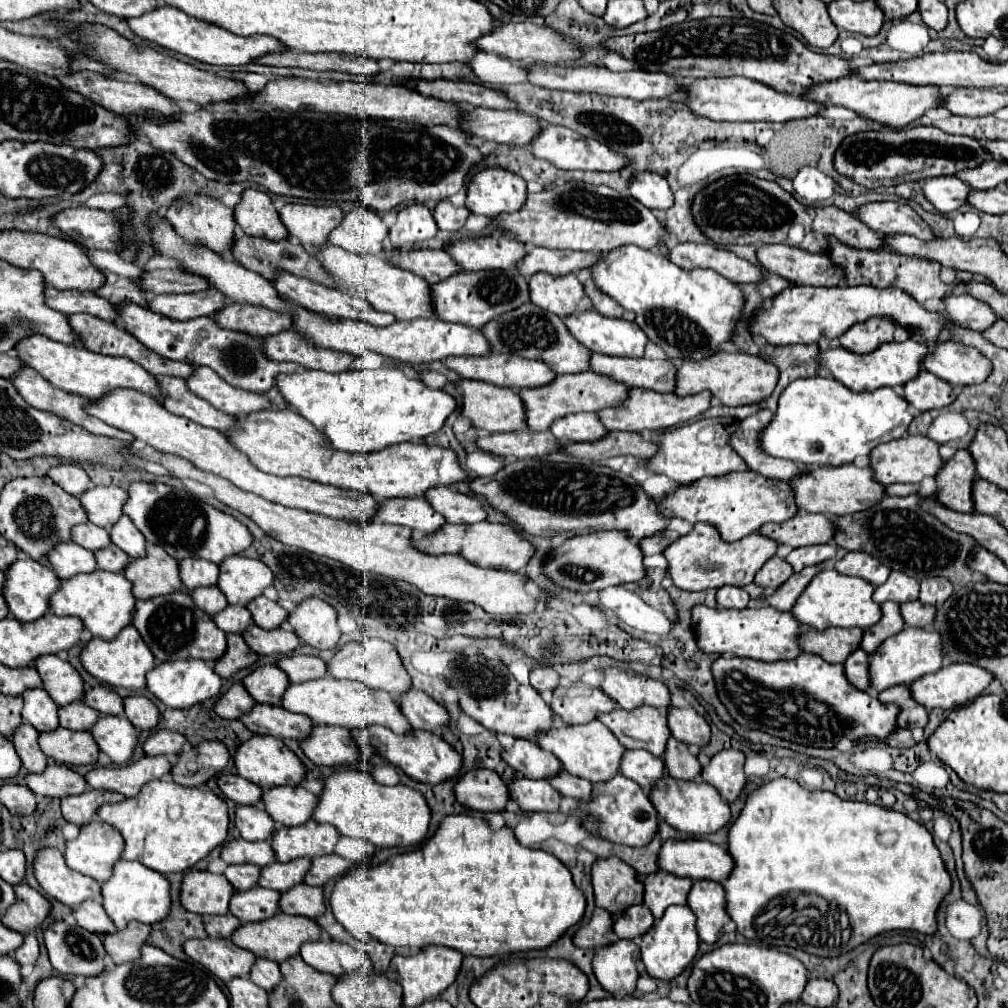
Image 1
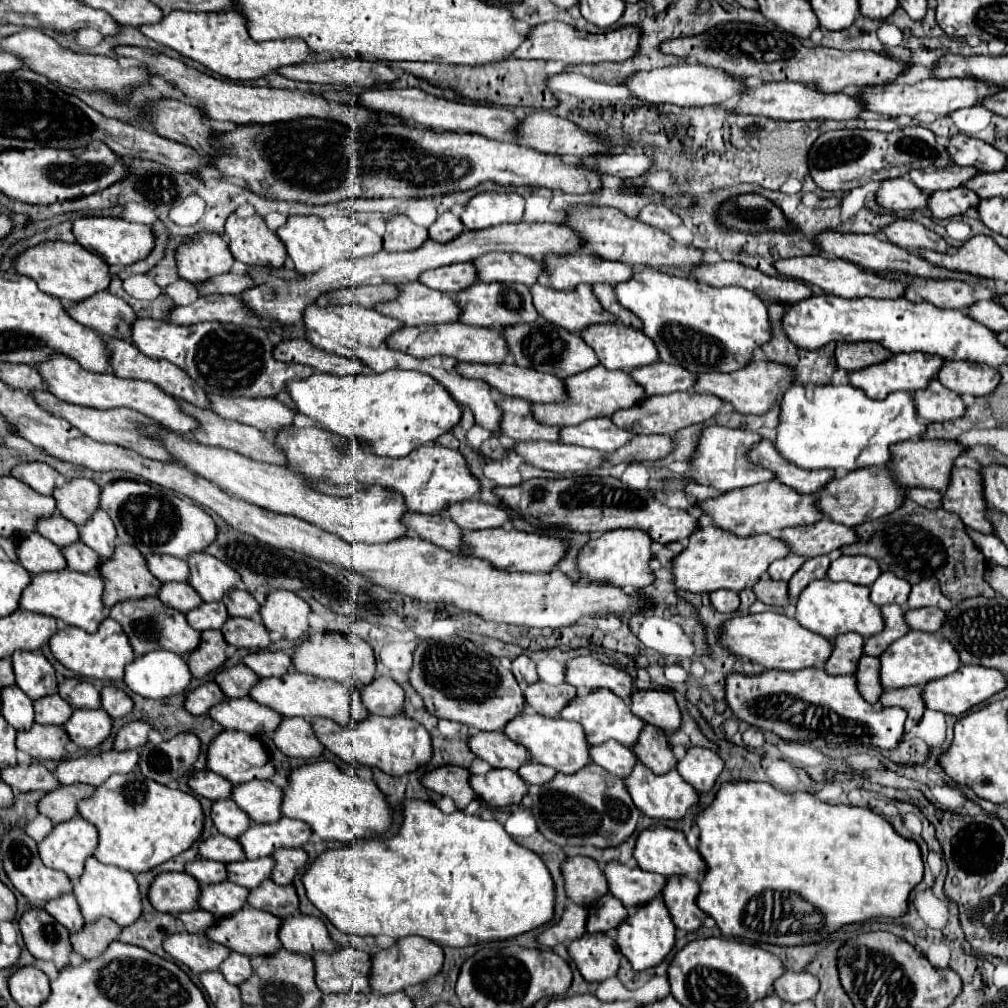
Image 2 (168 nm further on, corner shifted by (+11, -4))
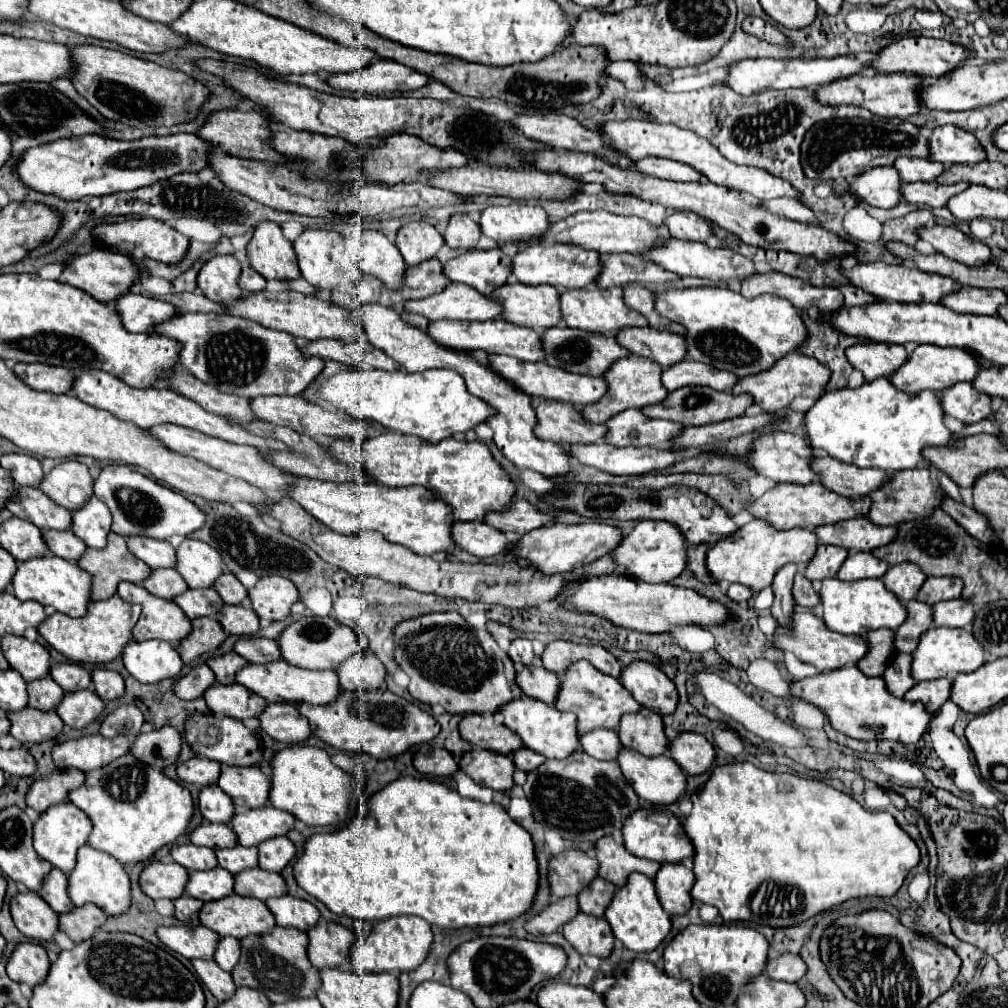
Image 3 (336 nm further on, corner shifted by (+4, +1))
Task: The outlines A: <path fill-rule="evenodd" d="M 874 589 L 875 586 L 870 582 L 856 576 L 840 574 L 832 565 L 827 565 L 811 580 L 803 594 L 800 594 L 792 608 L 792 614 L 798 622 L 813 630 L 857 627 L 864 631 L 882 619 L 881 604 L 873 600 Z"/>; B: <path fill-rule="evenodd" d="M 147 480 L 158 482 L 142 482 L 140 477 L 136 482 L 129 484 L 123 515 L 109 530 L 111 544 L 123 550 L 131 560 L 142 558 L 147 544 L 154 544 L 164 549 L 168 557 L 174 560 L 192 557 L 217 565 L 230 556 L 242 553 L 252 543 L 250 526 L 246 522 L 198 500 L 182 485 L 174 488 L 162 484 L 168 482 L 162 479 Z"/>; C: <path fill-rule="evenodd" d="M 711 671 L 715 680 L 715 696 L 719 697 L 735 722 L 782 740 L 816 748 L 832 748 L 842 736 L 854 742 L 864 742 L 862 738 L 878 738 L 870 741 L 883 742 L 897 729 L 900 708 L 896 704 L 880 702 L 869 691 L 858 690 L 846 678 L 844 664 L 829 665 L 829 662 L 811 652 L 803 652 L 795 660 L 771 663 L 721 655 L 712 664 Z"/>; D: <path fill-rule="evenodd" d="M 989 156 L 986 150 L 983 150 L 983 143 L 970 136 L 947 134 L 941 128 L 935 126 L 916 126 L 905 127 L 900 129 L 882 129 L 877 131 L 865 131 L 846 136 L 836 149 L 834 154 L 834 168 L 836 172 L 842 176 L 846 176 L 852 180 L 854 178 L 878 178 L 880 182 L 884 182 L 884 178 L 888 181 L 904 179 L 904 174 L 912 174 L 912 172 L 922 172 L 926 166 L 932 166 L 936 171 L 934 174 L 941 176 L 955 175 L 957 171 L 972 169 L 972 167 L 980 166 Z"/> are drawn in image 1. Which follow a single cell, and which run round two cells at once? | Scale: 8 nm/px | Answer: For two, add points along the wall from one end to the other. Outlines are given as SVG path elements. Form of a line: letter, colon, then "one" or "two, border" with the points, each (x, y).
A: one
B: two, border (123, 515), (131, 521), (147, 543)
C: one
D: one

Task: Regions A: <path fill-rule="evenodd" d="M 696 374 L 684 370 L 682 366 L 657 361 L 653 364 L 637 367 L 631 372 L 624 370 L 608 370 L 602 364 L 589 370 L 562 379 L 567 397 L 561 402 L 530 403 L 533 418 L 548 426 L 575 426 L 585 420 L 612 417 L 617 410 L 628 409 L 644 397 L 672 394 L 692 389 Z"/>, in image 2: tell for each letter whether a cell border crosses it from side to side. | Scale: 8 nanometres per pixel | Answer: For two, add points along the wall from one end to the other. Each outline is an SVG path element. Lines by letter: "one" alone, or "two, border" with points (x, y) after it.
A: two, border (628, 372), (643, 388), (646, 396)

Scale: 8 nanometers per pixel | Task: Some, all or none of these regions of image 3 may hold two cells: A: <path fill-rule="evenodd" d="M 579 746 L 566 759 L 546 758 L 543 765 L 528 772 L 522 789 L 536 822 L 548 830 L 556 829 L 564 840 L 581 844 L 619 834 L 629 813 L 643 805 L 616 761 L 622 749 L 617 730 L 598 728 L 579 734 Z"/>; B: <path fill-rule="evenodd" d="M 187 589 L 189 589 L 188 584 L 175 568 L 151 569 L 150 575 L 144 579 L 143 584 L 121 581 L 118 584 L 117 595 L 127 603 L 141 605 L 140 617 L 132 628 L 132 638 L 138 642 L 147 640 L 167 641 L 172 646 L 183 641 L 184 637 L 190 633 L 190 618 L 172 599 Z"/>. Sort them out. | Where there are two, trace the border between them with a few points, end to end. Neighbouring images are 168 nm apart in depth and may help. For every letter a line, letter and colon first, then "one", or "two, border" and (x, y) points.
A: two, border (579, 747), (595, 758), (615, 760)
B: two, border (143, 584), (148, 591), (157, 597), (171, 600)

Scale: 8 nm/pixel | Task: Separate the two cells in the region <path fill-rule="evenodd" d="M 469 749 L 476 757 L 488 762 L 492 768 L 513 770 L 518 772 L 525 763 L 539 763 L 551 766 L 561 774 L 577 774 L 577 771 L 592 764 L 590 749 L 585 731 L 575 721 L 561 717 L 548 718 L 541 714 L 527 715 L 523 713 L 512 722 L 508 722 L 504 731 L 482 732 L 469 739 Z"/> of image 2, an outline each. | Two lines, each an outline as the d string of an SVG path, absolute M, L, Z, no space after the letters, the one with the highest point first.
M523 713L517 718L513 718L512 722L508 722L504 728L510 740L525 746L532 756L533 763L551 766L561 774L577 774L577 771L592 764L590 759L590 749L585 731L582 726L575 721L564 720L561 717L548 718L541 714L527 715Z
M505 731L482 732L469 739L469 749L476 757L488 762L492 768L518 772L521 766L532 761L529 750L508 738Z

